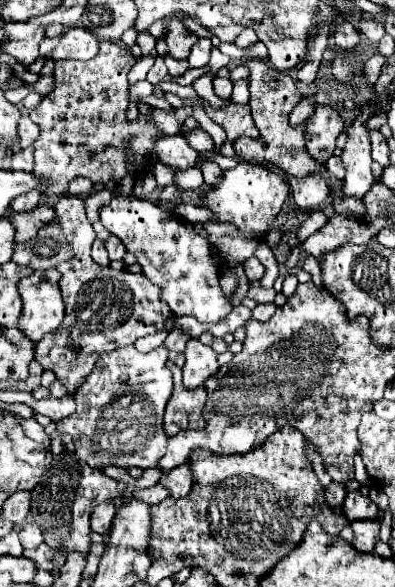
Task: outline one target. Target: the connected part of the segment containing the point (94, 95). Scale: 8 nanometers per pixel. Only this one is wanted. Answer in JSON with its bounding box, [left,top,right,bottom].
[29,41,181,195]

